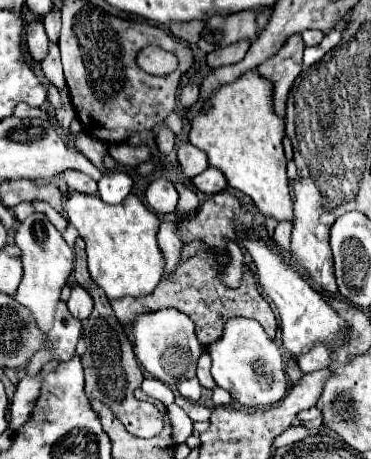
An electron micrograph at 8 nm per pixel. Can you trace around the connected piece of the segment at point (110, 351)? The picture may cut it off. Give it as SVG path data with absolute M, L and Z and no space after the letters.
M77 237L77 241L75 241L73 277L83 289L87 289L87 293L93 297L93 303L95 303L91 317L87 319L87 323L83 323L83 339L87 343L87 351L81 357L81 361L83 361L83 369L85 369L85 393L87 393L87 397L107 403L113 409L113 413L123 421L123 425L127 427L127 431L131 435L145 437L145 439L155 437L163 429L163 417L151 403L141 403L133 397L133 391L143 381L143 371L141 371L141 367L133 355L133 347L131 347L131 341L127 337L127 331L117 321L117 317L109 305L109 299L89 277L87 261L85 261L85 241L81 237Z

